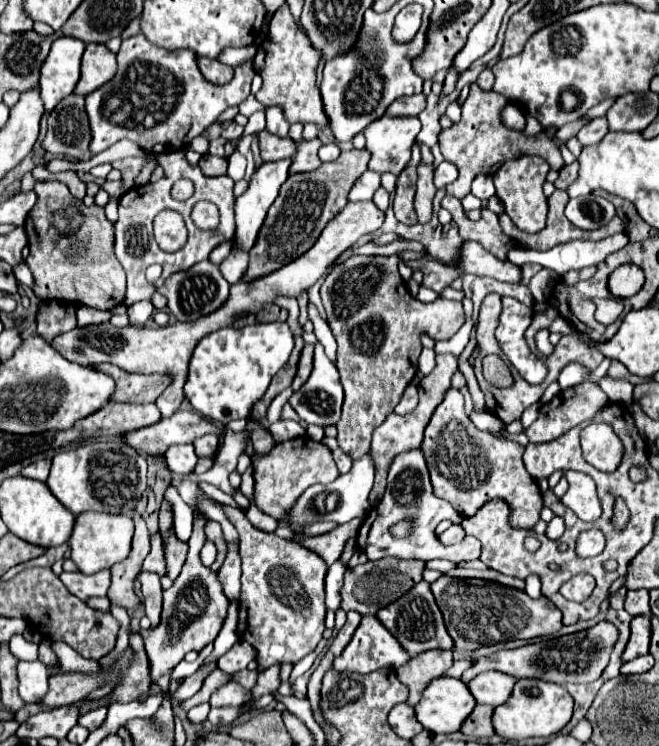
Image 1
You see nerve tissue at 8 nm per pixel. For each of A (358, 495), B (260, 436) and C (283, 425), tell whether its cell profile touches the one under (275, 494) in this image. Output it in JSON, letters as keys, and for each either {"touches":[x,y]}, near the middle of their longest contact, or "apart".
{"A":{"touches":[307,489]},"B":{"touches":[260,455]},"C":{"touches":[290,439]}}

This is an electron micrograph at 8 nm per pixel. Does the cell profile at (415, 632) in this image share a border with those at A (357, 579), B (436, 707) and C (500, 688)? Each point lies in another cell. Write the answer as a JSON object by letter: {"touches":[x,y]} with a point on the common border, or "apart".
{"A":{"touches":[398,598]},"B":"apart","C":"apart"}

